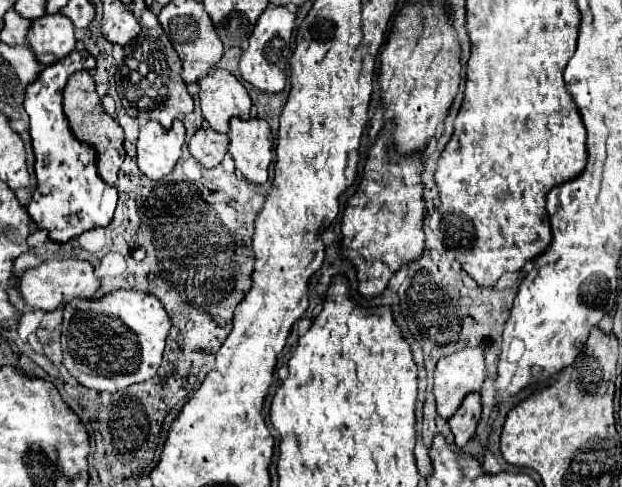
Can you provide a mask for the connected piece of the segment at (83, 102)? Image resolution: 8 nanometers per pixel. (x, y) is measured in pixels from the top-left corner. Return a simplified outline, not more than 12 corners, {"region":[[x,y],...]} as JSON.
{"region":[[88,71],[70,75],[64,113],[114,185],[124,133],[104,111]]}

